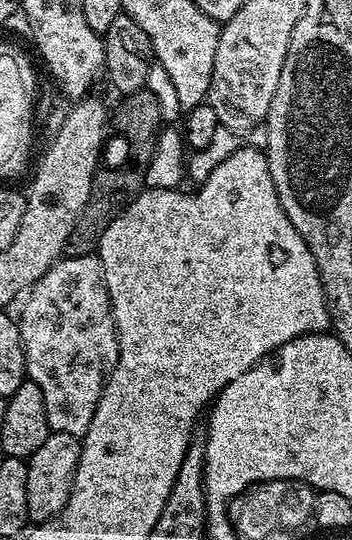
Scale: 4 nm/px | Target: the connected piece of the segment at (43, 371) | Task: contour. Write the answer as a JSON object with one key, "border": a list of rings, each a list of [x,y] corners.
{"border":[[[64,255],[37,283],[31,285],[25,299],[23,313],[18,313],[17,319],[25,350],[27,379],[41,386],[48,429],[81,438],[89,430],[89,422],[93,422],[103,387],[119,361],[119,335],[98,255]]]}

